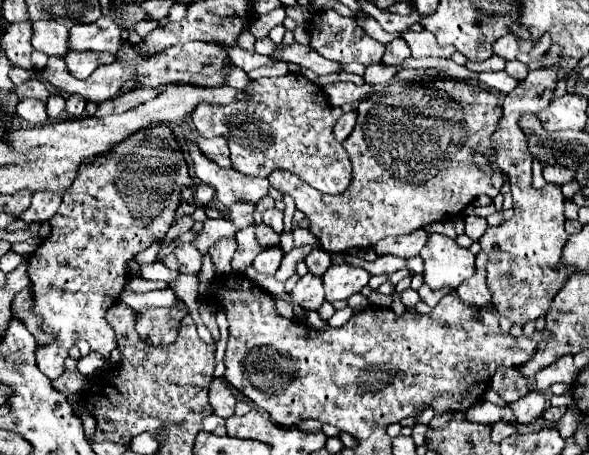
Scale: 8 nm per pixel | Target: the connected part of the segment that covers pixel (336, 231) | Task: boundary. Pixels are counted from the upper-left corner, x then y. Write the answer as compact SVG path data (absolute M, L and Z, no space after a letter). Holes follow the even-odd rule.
M423 80L413 84L397 84L373 90L369 98L363 98L357 106L357 124L349 138L343 142L345 150L353 158L353 184L343 194L321 194L307 186L305 180L289 172L273 172L269 182L273 188L287 192L295 198L297 210L309 218L309 230L319 240L321 248L329 254L341 254L349 250L373 248L379 240L387 236L411 234L425 224L439 220L455 220L461 210L471 204L477 196L487 194L495 198L503 184L503 174L499 166L491 168L493 174L483 172L473 160L475 154L491 154L491 136L501 120L501 102L497 94L487 92L481 86L467 84L463 80ZM419 112L445 112L445 120L421 116ZM367 130L371 130L371 146L367 142ZM393 174L427 174L427 182L409 184Z

